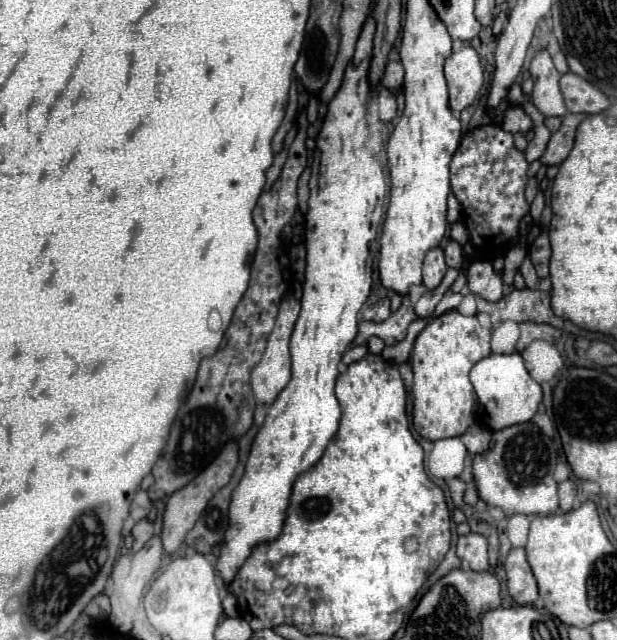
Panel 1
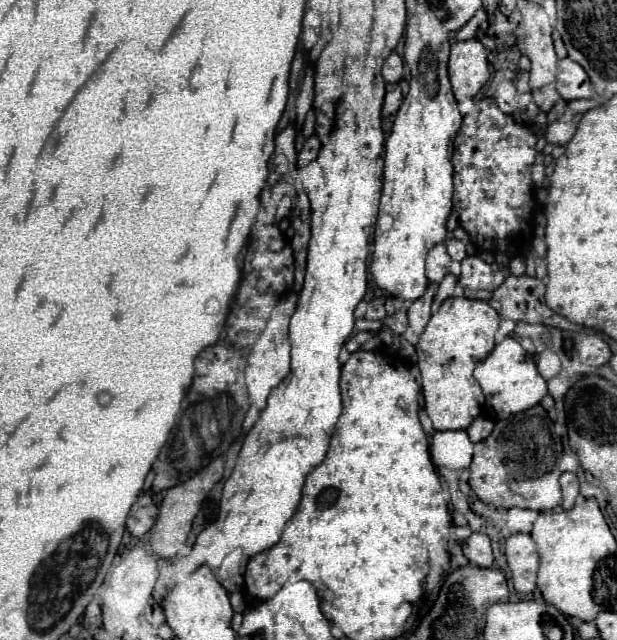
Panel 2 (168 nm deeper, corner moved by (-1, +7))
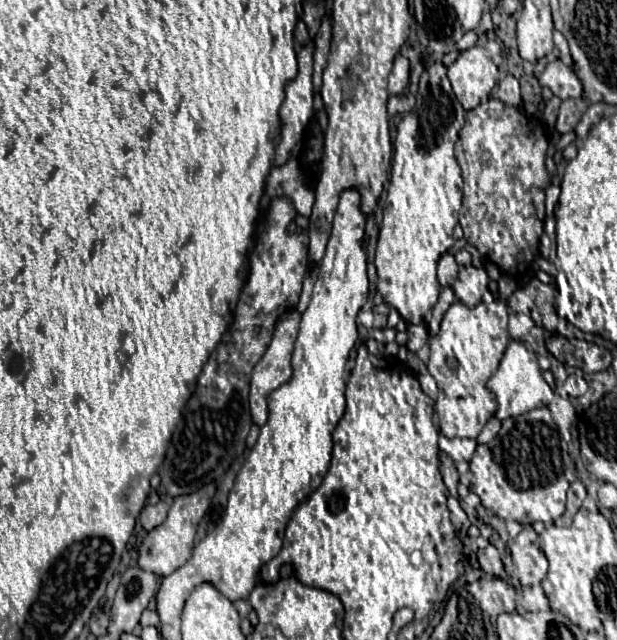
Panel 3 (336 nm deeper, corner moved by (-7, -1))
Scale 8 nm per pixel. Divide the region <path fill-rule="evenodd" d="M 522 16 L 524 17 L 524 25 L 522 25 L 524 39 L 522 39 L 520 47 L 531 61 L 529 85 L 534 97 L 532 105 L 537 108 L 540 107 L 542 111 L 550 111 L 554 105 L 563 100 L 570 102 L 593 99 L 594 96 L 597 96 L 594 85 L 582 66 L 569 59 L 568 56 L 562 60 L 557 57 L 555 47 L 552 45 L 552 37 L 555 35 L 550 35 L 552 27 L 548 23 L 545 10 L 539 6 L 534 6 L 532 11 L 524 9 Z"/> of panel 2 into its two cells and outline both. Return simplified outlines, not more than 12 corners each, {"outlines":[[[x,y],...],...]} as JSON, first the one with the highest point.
{"outlines":[[[524,9],[522,51],[534,107],[550,111],[559,57],[545,10]],[[568,56],[556,86],[566,102],[597,96],[588,73]]]}

